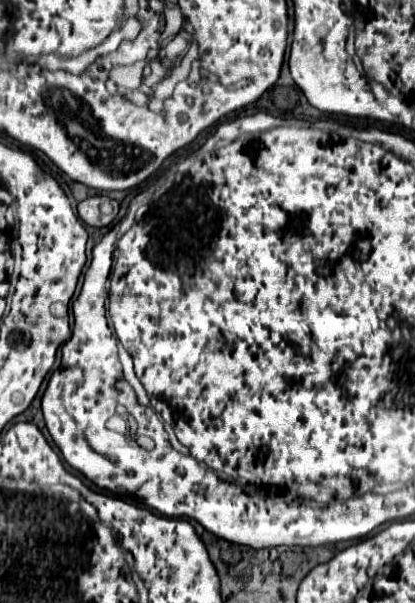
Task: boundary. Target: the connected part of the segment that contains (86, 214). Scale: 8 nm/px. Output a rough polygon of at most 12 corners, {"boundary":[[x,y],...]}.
{"boundary":[[107,196],[79,202],[79,218],[103,228],[117,216],[119,202]]}

